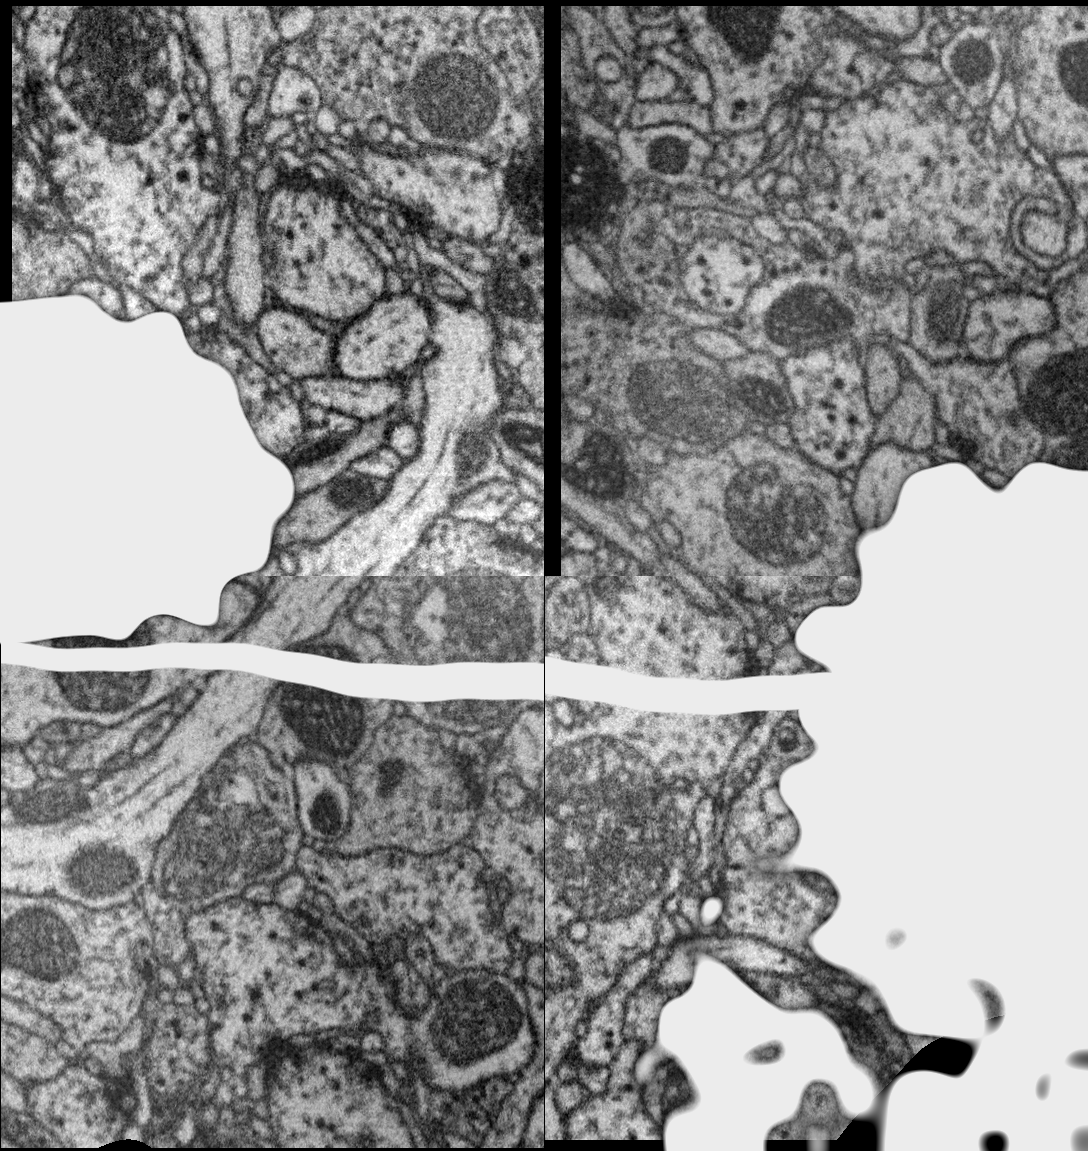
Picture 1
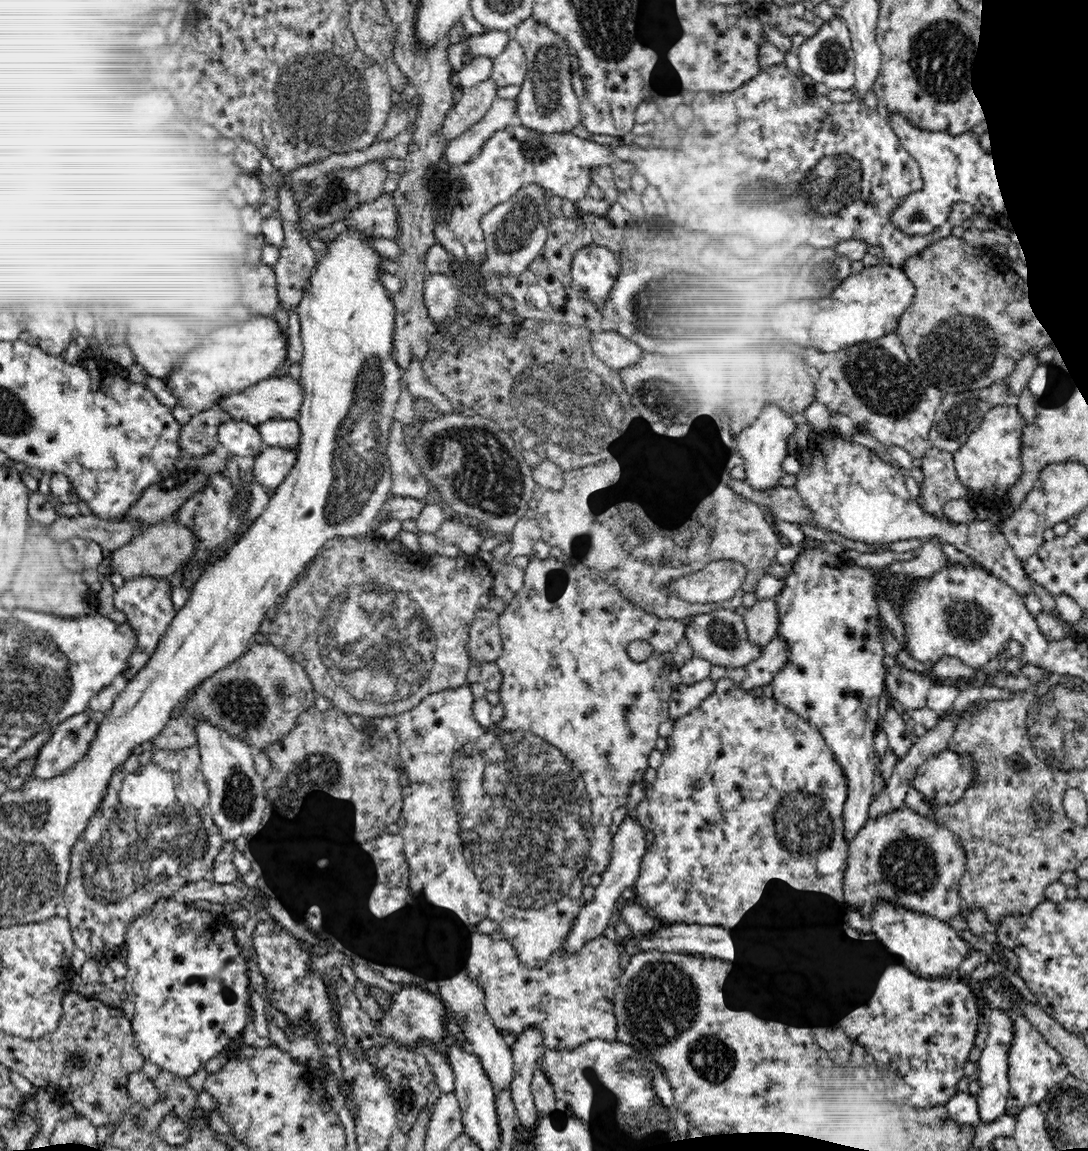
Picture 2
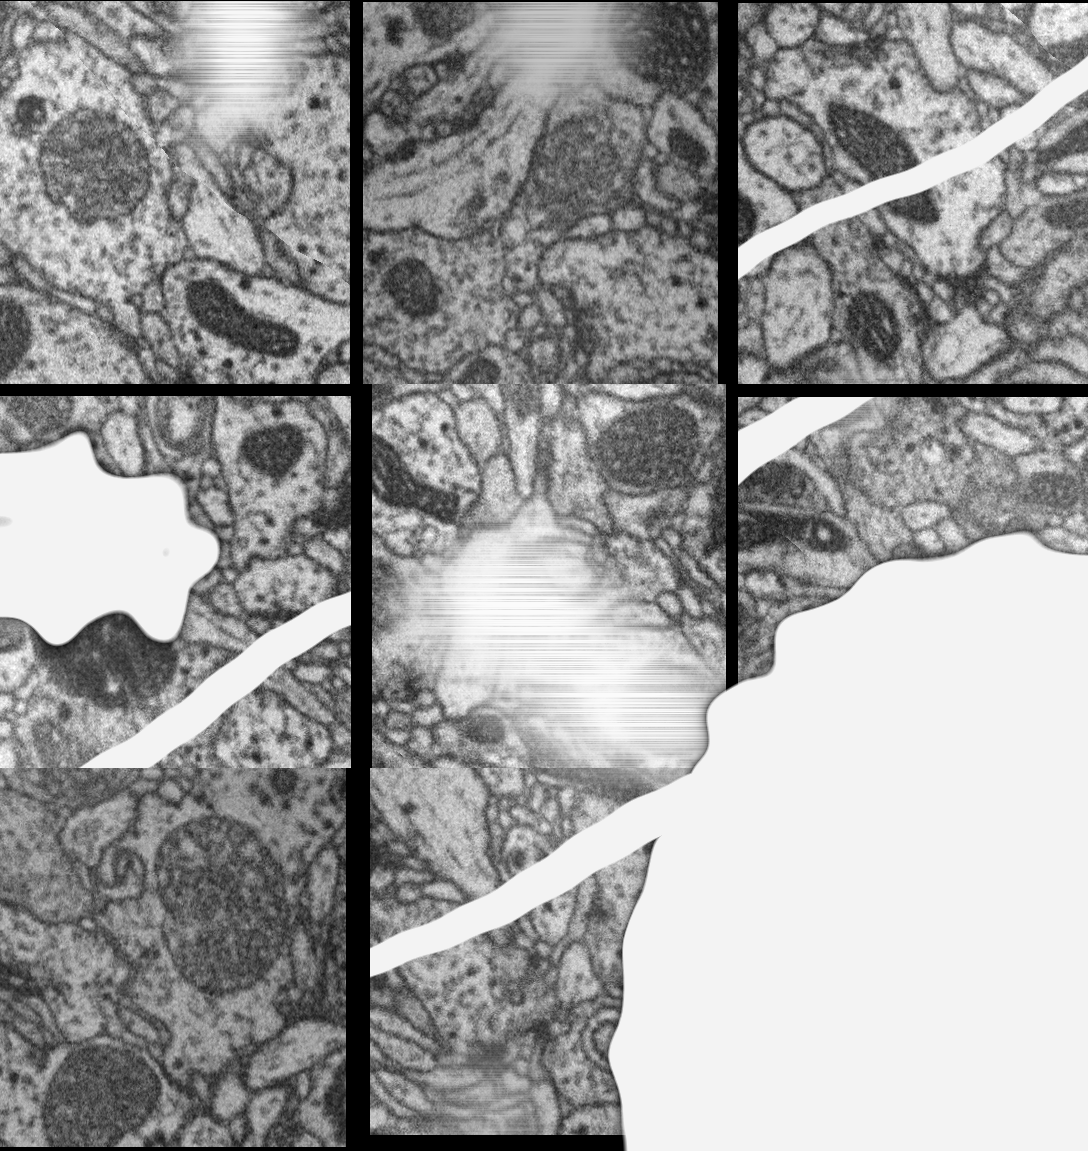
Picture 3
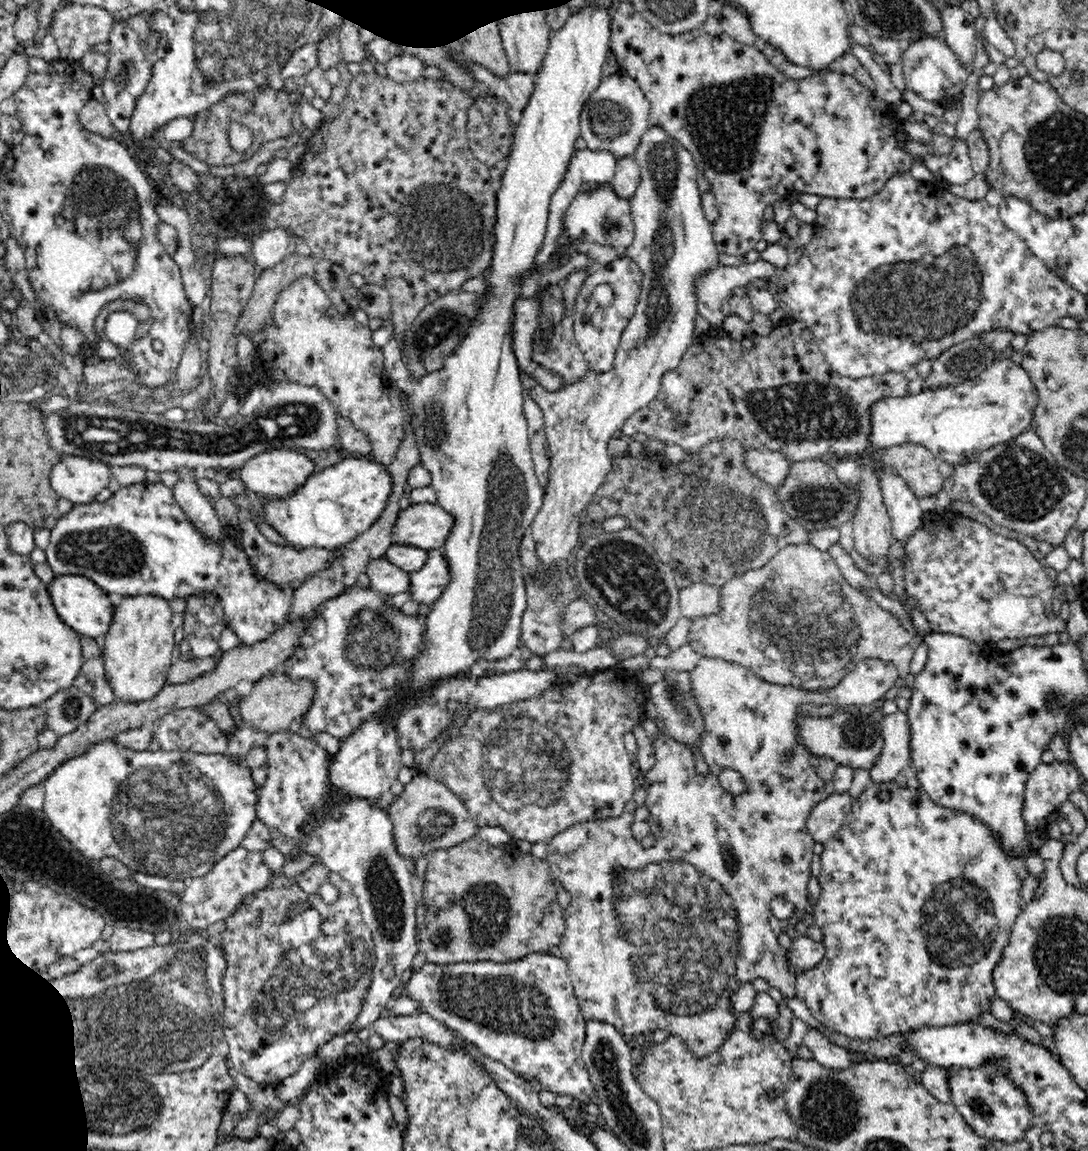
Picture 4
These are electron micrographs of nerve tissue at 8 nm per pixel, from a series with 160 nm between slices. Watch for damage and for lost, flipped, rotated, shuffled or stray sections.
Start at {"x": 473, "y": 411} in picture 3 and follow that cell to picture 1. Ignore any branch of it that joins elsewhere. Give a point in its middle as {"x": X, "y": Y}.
{"x": 883, "y": 377}

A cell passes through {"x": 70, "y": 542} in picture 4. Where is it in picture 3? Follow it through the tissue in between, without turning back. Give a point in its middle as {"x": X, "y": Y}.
{"x": 922, "y": 154}

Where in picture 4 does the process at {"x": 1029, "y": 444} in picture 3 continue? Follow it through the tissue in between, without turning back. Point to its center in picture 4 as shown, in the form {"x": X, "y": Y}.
{"x": 771, "y": 468}

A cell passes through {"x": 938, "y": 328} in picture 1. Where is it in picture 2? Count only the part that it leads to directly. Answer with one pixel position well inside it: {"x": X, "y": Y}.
{"x": 824, "y": 272}

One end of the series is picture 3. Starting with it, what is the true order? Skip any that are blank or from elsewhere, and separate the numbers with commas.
3, 1, 2, 4

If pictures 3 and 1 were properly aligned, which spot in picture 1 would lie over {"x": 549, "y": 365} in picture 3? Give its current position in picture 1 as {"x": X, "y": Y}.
{"x": 184, "y": 1030}

